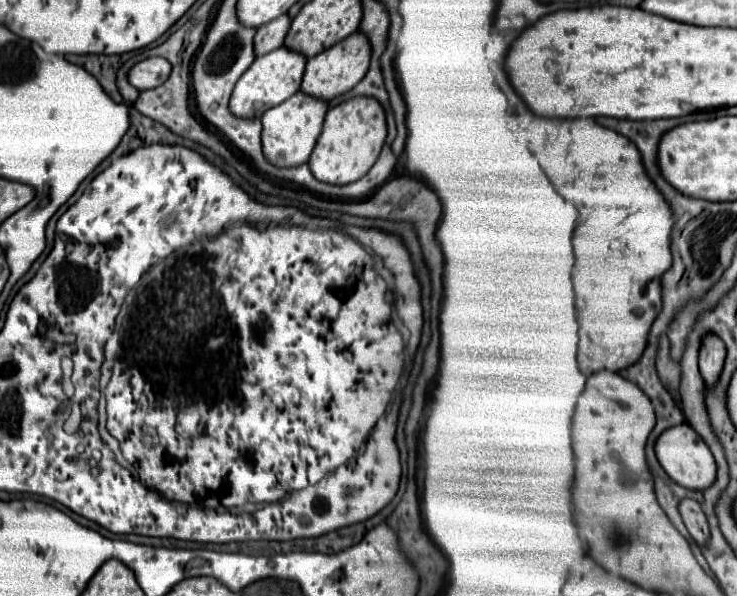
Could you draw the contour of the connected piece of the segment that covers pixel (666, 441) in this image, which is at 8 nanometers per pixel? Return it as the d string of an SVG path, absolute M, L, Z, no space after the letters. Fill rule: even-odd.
M679 424L679 426L667 428L655 442L655 454L657 454L657 460L663 466L663 470L669 474L669 478L679 482L685 488L703 490L703 488L711 486L711 482L715 480L715 470L717 470L715 460L709 452L707 444L703 442L703 438L689 424Z

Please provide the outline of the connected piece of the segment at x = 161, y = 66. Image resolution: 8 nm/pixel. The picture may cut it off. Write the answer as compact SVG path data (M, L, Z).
M147 58L129 70L127 80L131 86L143 92L161 86L169 78L169 74L171 74L171 64L165 58Z

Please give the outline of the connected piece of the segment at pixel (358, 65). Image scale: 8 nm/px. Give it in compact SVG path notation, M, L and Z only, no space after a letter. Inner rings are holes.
M355 32L355 34L347 36L345 40L337 42L335 46L331 46L329 50L317 54L315 58L309 58L307 68L305 68L305 76L301 82L301 92L311 98L325 100L325 102L331 102L333 98L347 94L365 76L365 72L369 68L371 46L367 46L367 44L369 44L369 40L363 34Z

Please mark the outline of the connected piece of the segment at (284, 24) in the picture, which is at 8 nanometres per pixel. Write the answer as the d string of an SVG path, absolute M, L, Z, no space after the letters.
M287 14L279 16L277 20L273 20L265 26L261 26L255 34L255 56L263 56L275 48L281 48L289 26L291 26L291 20Z

